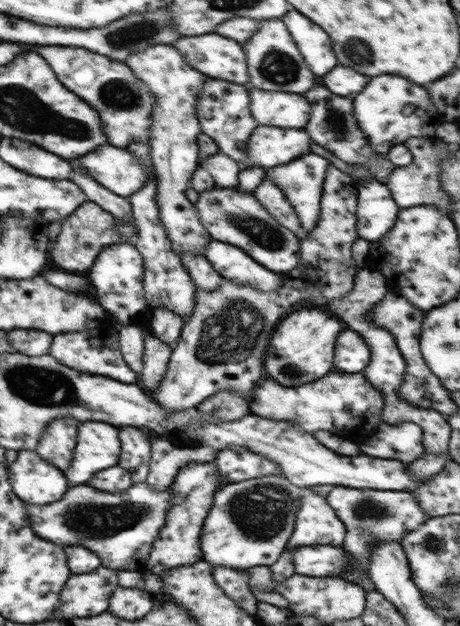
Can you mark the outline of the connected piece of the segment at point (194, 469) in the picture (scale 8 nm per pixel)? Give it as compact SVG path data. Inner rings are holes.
M213 462L193 463L180 470L176 480L169 487L176 491L173 497L173 508L169 509L168 520L161 529L160 536L154 541L148 562L149 572L160 577L170 568L194 564L202 559L202 549L200 549L202 526L208 511L212 508L214 493L223 483L225 481L218 472L218 466Z

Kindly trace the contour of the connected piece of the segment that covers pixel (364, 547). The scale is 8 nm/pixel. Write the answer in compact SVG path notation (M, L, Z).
M334 486L326 495L326 500L345 524L347 533L342 546L352 558L350 569L344 569L342 578L346 582L360 585L362 574L369 572L372 542L401 542L406 532L416 530L430 515L422 509L414 494L409 491L354 489L347 486Z

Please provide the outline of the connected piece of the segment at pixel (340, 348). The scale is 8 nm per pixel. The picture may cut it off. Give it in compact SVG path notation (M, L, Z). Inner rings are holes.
M346 329L338 334L334 370L342 373L362 373L370 362L370 349L365 338L352 329Z

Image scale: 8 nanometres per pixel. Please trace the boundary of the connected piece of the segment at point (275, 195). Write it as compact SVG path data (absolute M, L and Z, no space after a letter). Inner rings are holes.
M265 175L253 194L278 223L294 232L299 240L305 238L306 231L302 229L302 223L300 223L294 208L272 179Z

